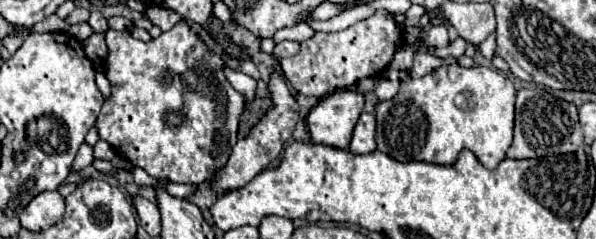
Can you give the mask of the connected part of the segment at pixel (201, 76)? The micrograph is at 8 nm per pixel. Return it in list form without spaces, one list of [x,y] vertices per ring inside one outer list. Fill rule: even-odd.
[[[184,20],[150,42],[134,40],[130,32],[108,30],[106,44],[106,78],[112,84],[112,98],[104,102],[96,120],[100,138],[112,144],[120,156],[154,178],[176,184],[202,184],[212,180],[212,176],[226,164],[232,146],[238,142],[238,124],[246,106],[244,96],[230,86],[224,74],[226,60],[216,54]]]

